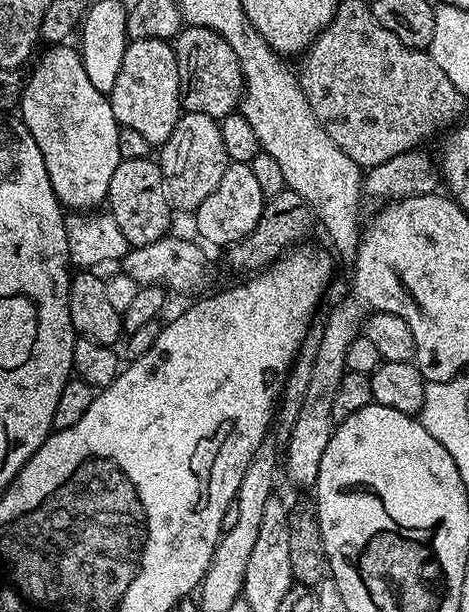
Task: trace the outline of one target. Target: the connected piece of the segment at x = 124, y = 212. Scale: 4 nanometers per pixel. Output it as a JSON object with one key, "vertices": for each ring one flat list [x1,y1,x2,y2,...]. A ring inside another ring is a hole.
{"vertices":[[153,157,121,160,116,172,112,175,105,201,108,205,110,204,108,213,115,218,130,248,156,244,156,240,165,238,171,233,170,197,166,195,162,170]]}

